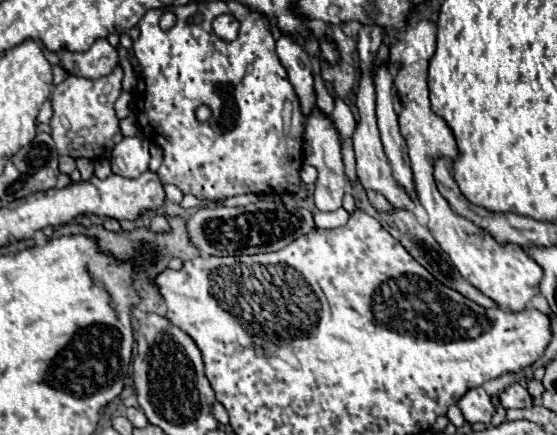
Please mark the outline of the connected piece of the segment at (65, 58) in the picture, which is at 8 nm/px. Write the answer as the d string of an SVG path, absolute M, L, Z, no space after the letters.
M107 38L95 40L95 44L85 52L61 50L61 64L67 74L83 78L103 78L111 74L117 64L117 50L107 42Z

